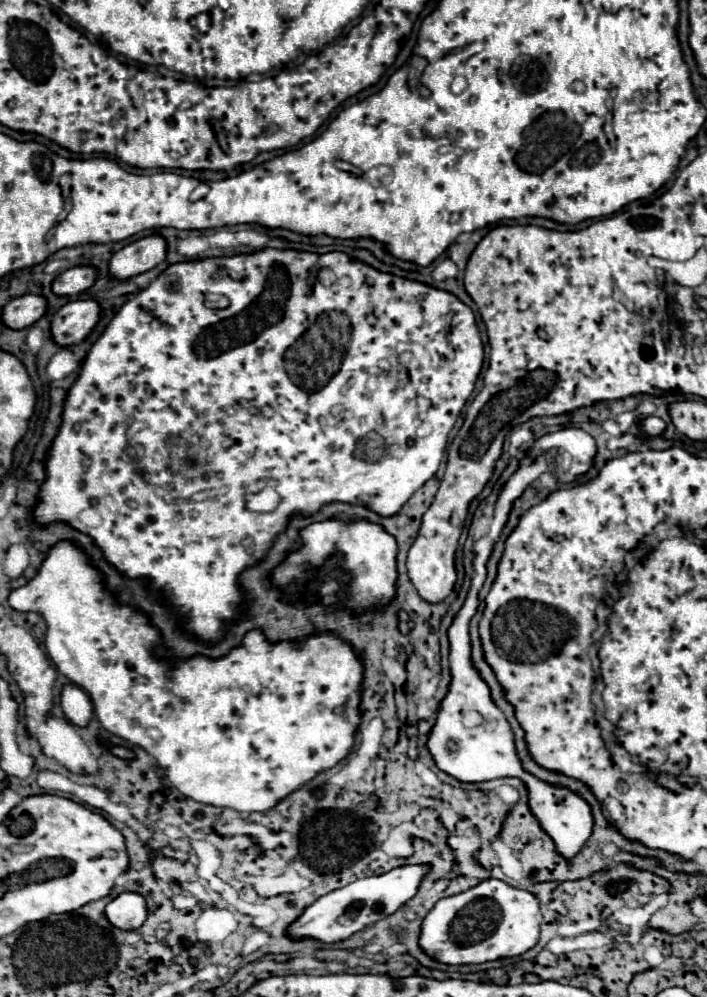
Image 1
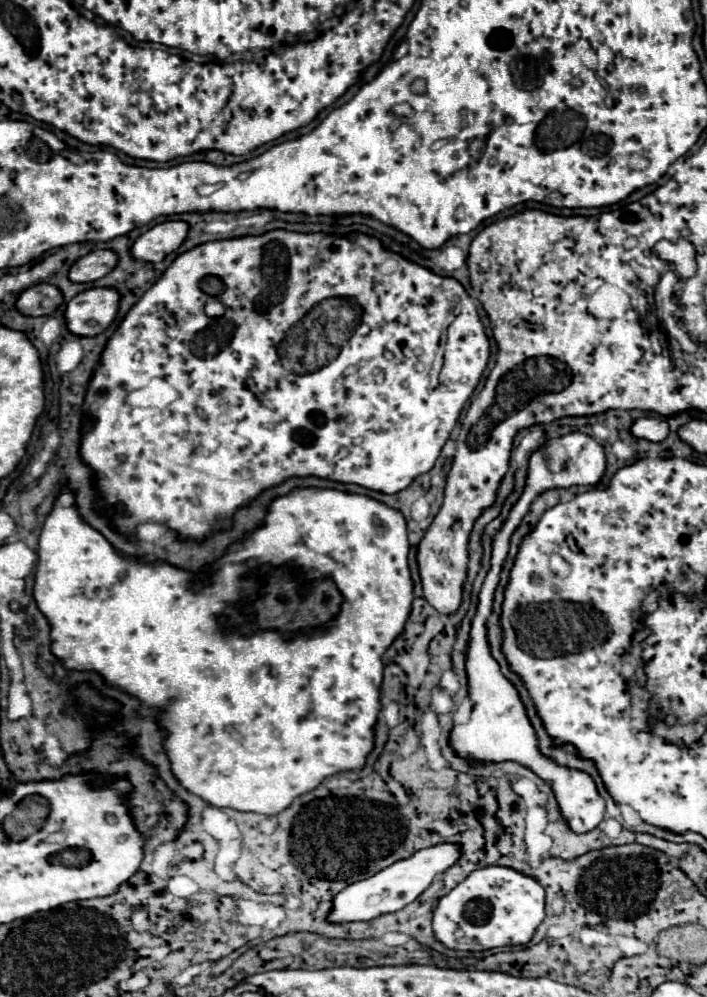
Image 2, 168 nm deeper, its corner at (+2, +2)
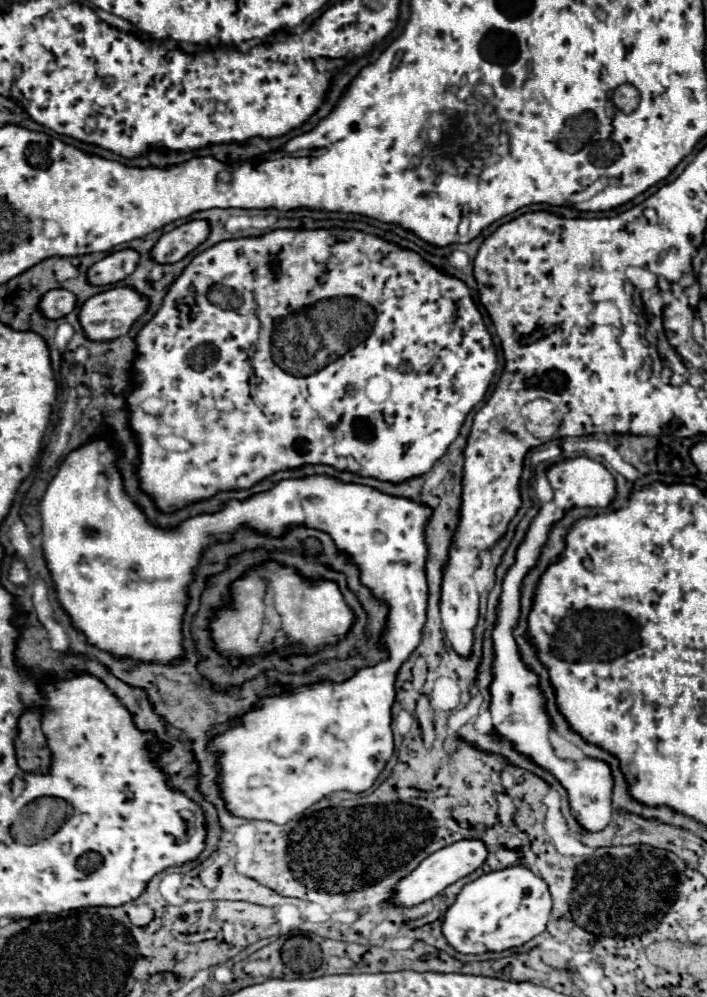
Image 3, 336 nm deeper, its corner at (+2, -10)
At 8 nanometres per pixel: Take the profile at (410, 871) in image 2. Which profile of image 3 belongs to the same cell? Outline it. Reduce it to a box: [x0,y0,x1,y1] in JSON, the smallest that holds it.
[392,840,488,906]

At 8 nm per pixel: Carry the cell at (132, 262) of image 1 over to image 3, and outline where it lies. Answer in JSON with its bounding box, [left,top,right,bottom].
[154,220,208,264]

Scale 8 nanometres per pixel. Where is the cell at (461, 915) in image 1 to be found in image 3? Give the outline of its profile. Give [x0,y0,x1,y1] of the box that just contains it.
[442,866,552,952]

